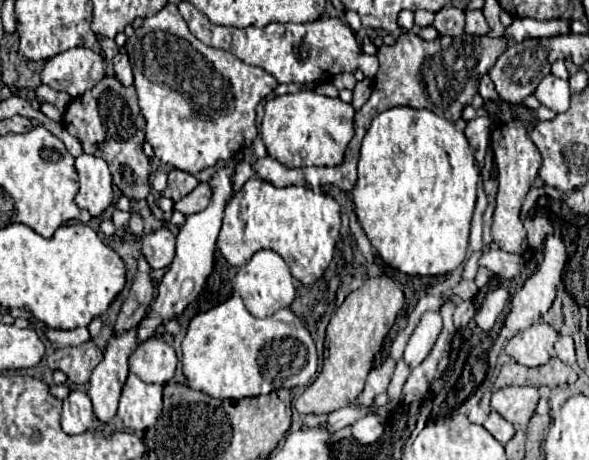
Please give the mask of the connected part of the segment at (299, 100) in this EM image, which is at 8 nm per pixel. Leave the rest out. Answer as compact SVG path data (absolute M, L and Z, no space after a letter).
M303 89L299 93L289 93L267 101L265 117L261 123L261 137L269 157L287 167L339 165L355 133L353 115L355 109L351 103Z

